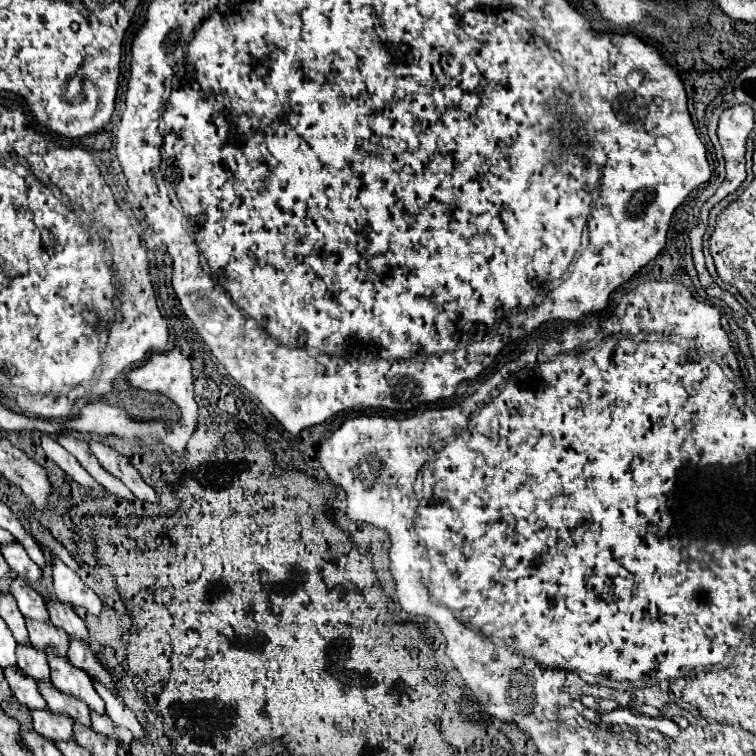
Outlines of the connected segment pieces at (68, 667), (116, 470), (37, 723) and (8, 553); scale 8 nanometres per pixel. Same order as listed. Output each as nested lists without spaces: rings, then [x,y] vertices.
[[[48,652],[48,664],[50,664],[50,676],[52,676],[52,684],[68,694],[68,696],[76,696],[78,700],[84,700],[88,704],[88,708],[92,712],[98,712],[100,716],[106,714],[104,712],[104,702],[98,696],[98,692],[92,686],[92,680],[86,672],[74,668],[66,658],[56,656],[54,652]]]
[[[90,442],[90,450],[94,452],[94,456],[98,458],[98,462],[102,464],[102,468],[106,468],[112,476],[116,476],[118,480],[122,480],[122,484],[132,490],[132,494],[140,500],[158,504],[158,496],[156,492],[140,478],[140,474],[136,472],[136,468],[124,458],[120,456],[116,450],[100,444],[100,442]]]
[[[34,710],[32,712],[34,718],[34,730],[52,740],[52,742],[68,742],[72,740],[72,720],[64,714],[52,714],[48,710]]]
[[[18,542],[4,544],[2,554],[4,554],[8,566],[12,568],[14,576],[22,578],[26,584],[34,584],[34,582],[42,580],[42,570],[36,568],[36,564],[32,564],[30,556],[24,552],[24,548]]]

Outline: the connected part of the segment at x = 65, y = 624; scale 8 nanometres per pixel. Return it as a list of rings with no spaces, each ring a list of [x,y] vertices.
[[[48,602],[48,612],[50,612],[50,620],[56,628],[62,628],[68,636],[82,640],[84,644],[88,644],[88,628],[84,624],[84,620],[74,612],[74,608],[70,608],[68,604],[62,602]]]

